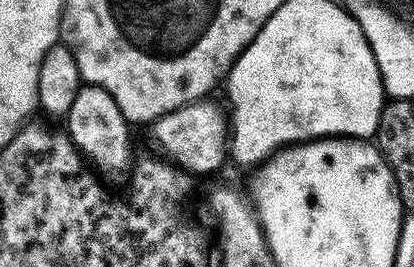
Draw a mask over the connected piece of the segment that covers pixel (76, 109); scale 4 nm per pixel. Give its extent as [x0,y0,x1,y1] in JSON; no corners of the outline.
[67,84,134,176]

